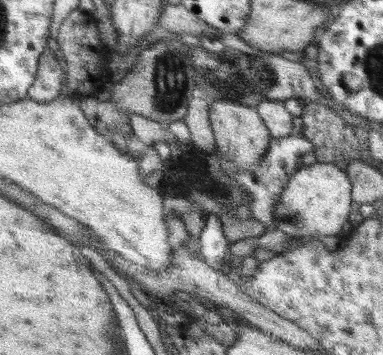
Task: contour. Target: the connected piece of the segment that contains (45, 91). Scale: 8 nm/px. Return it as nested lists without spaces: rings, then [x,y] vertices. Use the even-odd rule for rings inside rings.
[[[45,49],[41,53],[40,68],[32,87],[28,89],[27,97],[33,101],[47,103],[59,98],[61,93],[61,77],[63,69],[55,61],[55,51]]]

